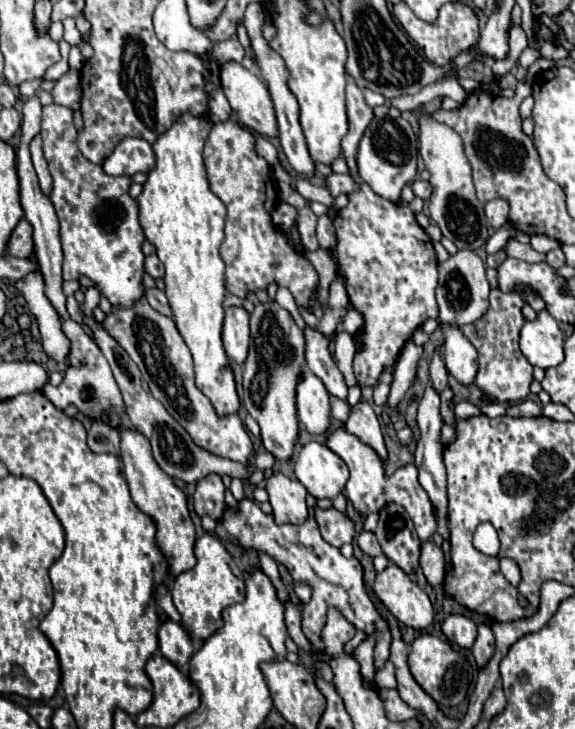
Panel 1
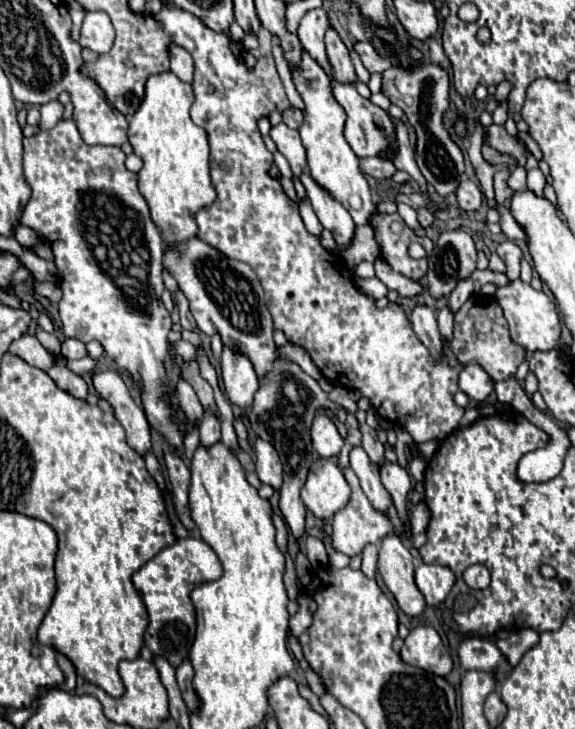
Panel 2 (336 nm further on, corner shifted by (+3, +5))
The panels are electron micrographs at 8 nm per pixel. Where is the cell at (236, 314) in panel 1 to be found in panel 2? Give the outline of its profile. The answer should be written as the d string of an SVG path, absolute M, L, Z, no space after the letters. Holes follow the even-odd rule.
M223 347L221 375L229 401L237 407L251 407L259 383L249 359L237 351L231 351L229 347Z

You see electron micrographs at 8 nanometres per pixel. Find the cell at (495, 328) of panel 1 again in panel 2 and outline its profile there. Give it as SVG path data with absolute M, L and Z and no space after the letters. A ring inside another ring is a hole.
M475 295L455 313L451 349L461 363L479 363L493 381L503 381L515 375L517 367L525 361L525 349L511 341L509 327L495 297Z

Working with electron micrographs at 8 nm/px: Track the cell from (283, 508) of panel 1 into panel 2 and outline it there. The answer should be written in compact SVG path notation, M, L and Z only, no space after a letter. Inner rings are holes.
M257 439L255 441L255 457L257 457L255 471L257 471L259 479L265 485L279 489L283 483L283 467L281 467L281 461L279 461L275 447L265 439Z

